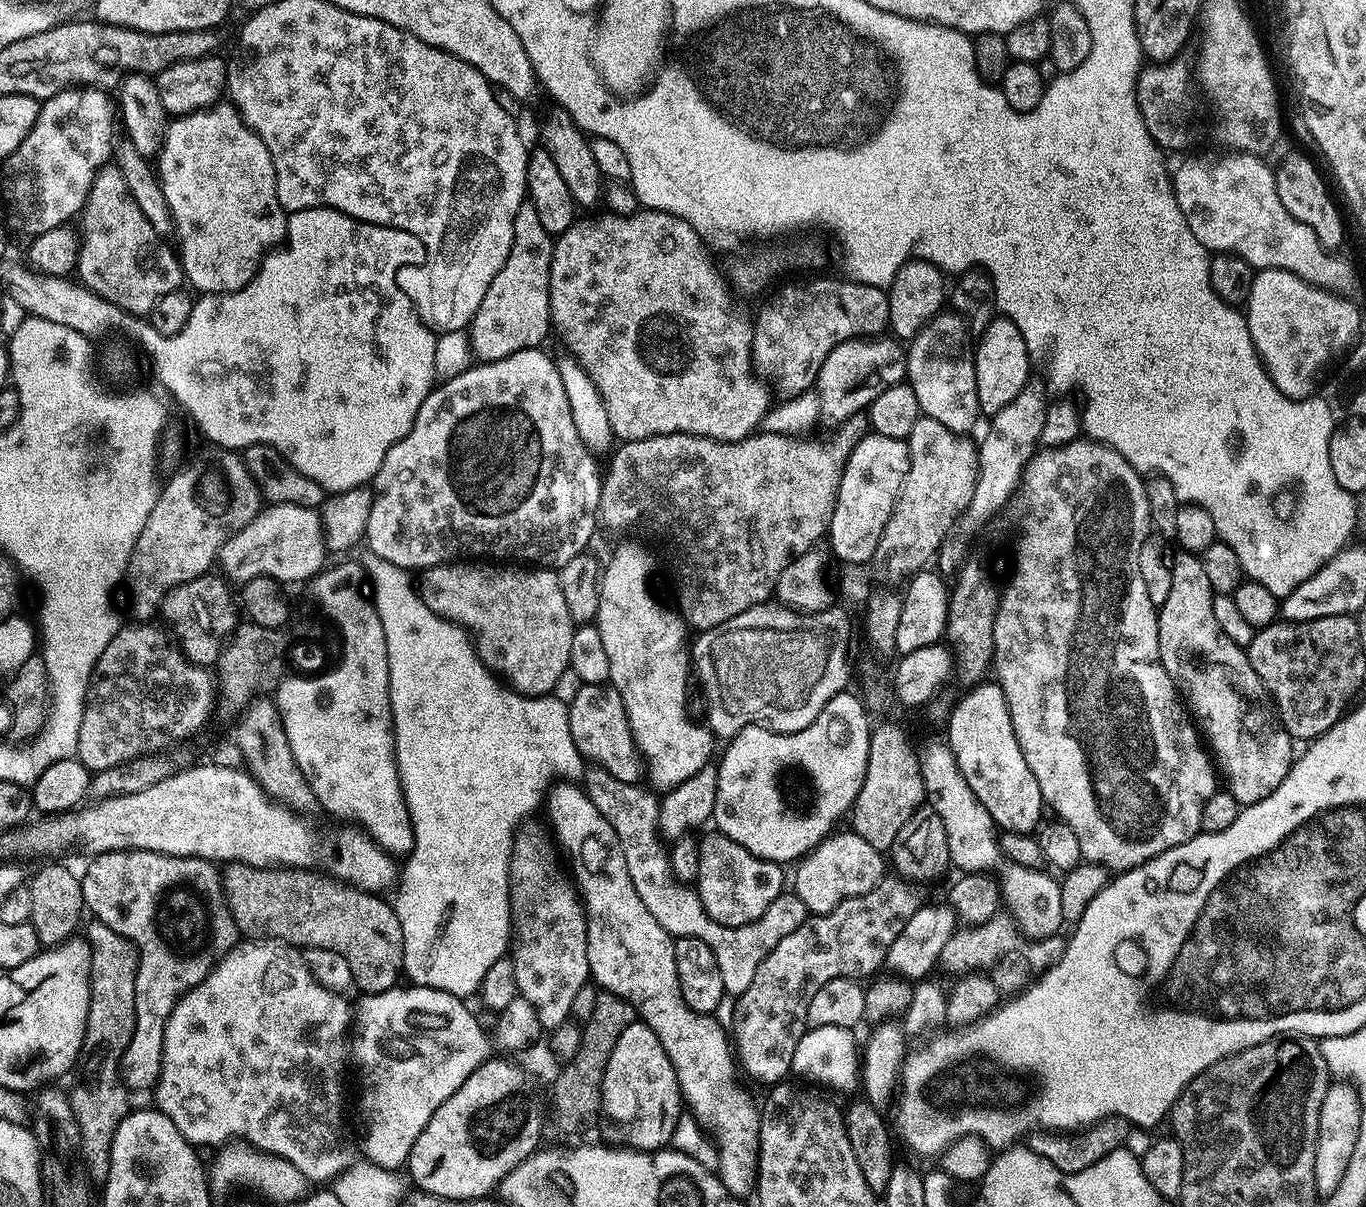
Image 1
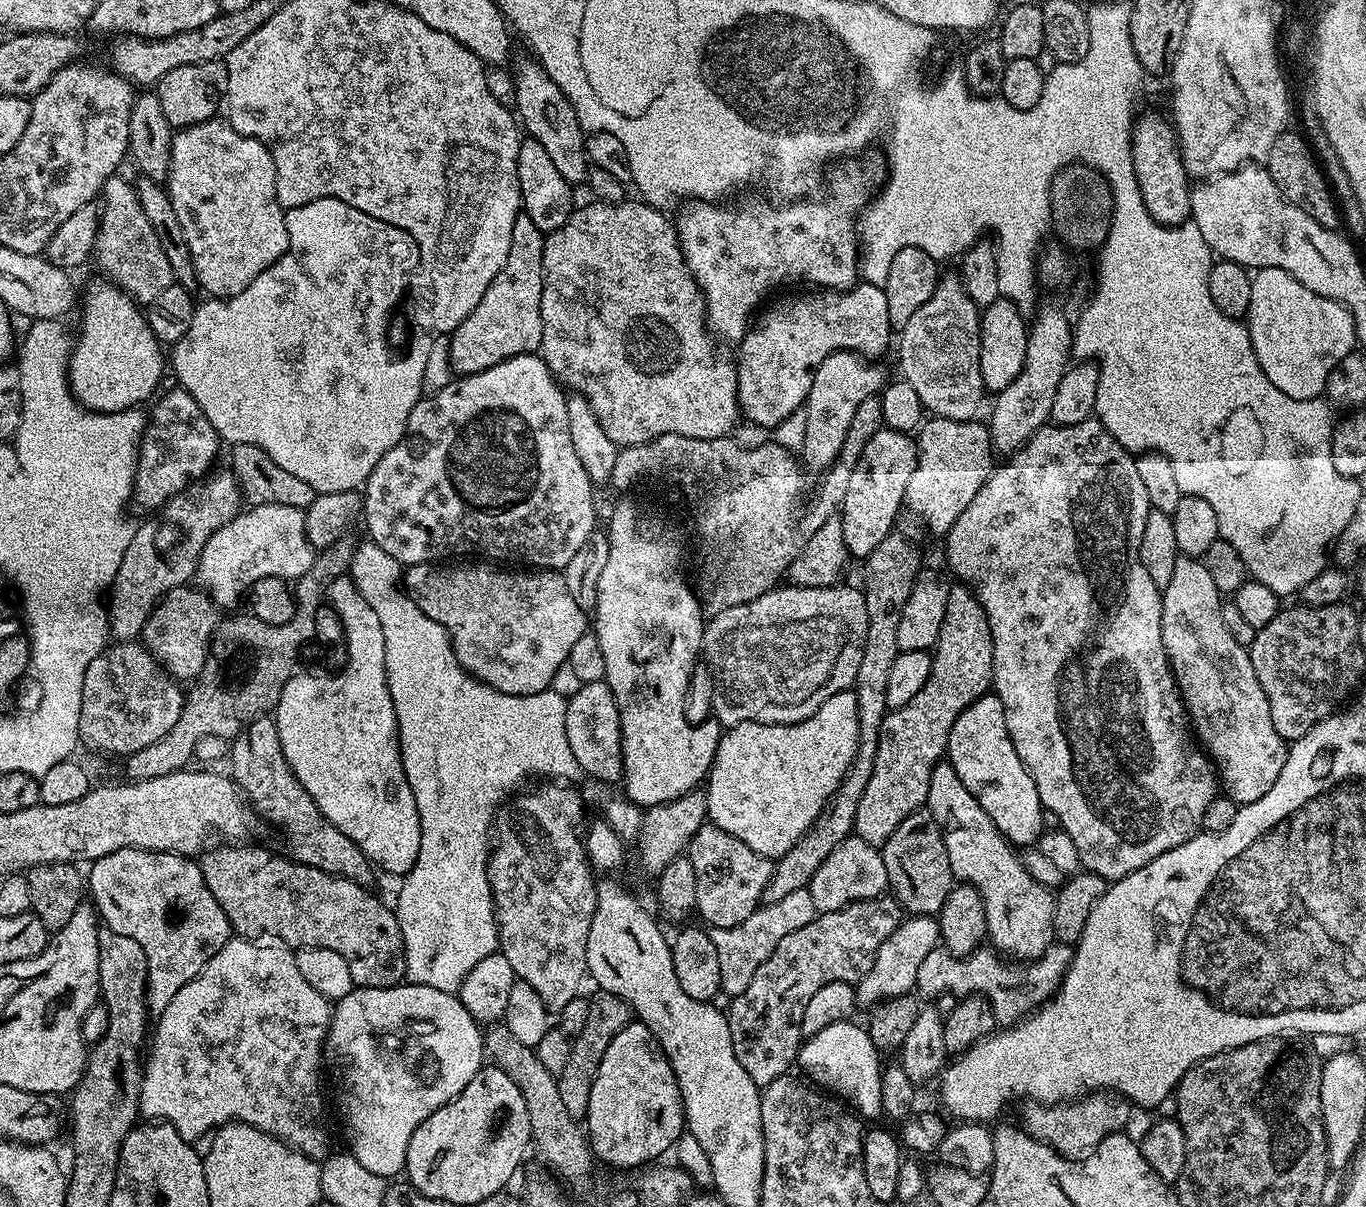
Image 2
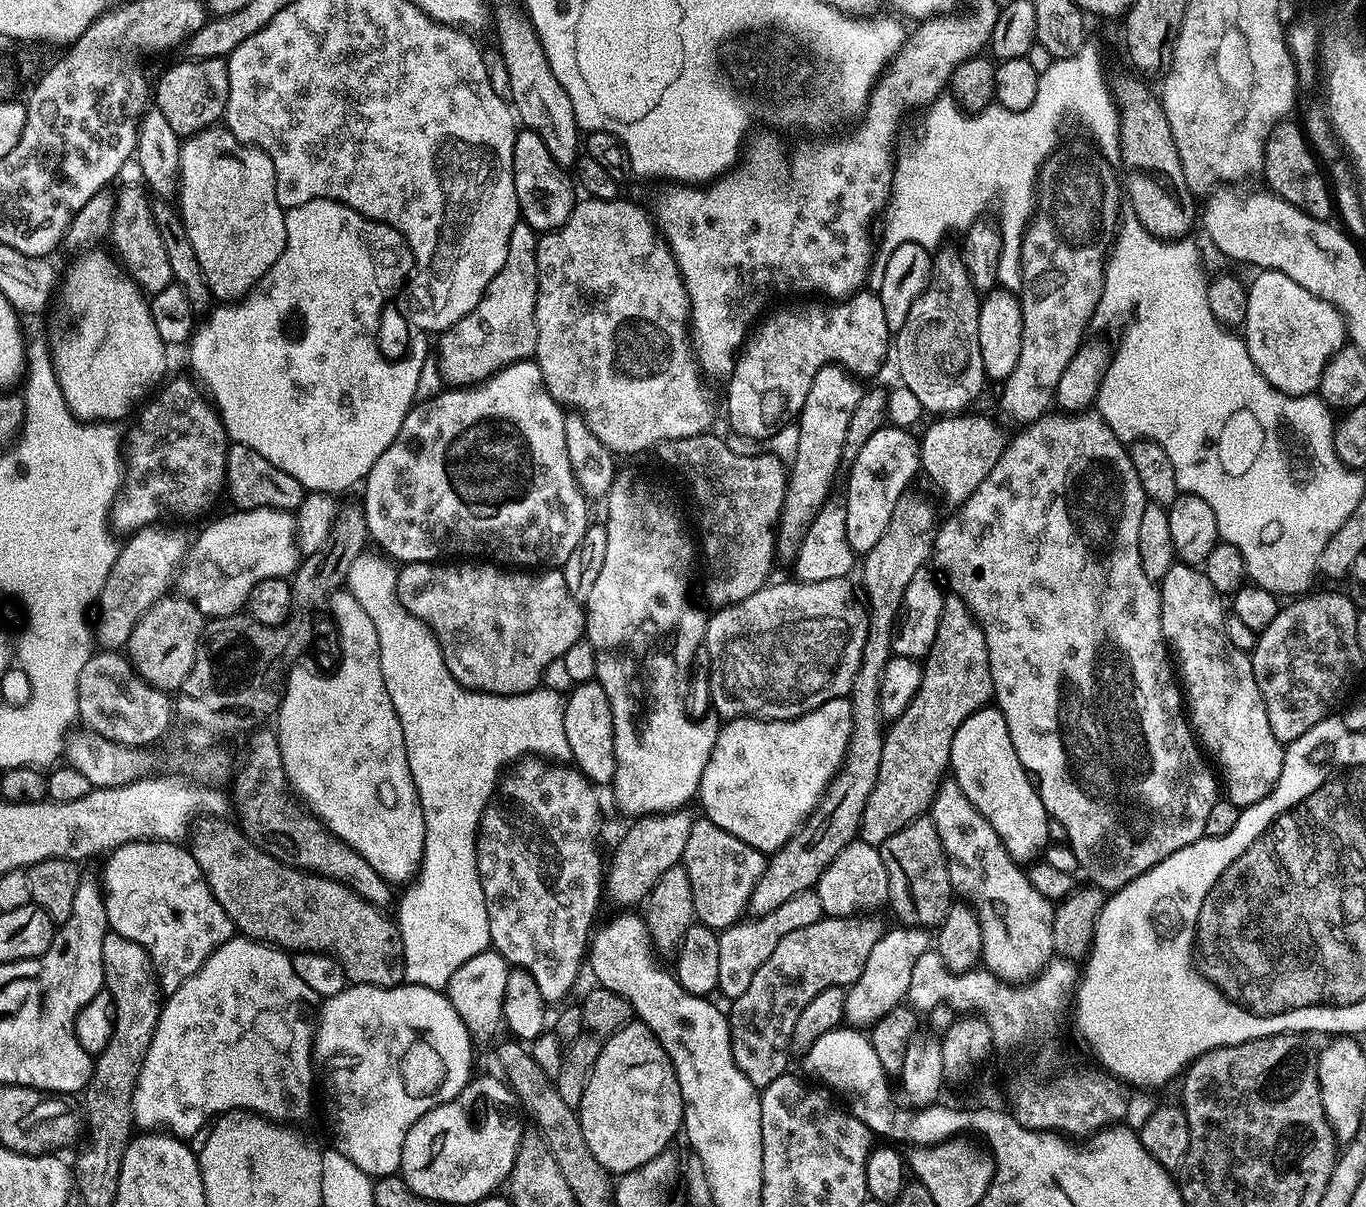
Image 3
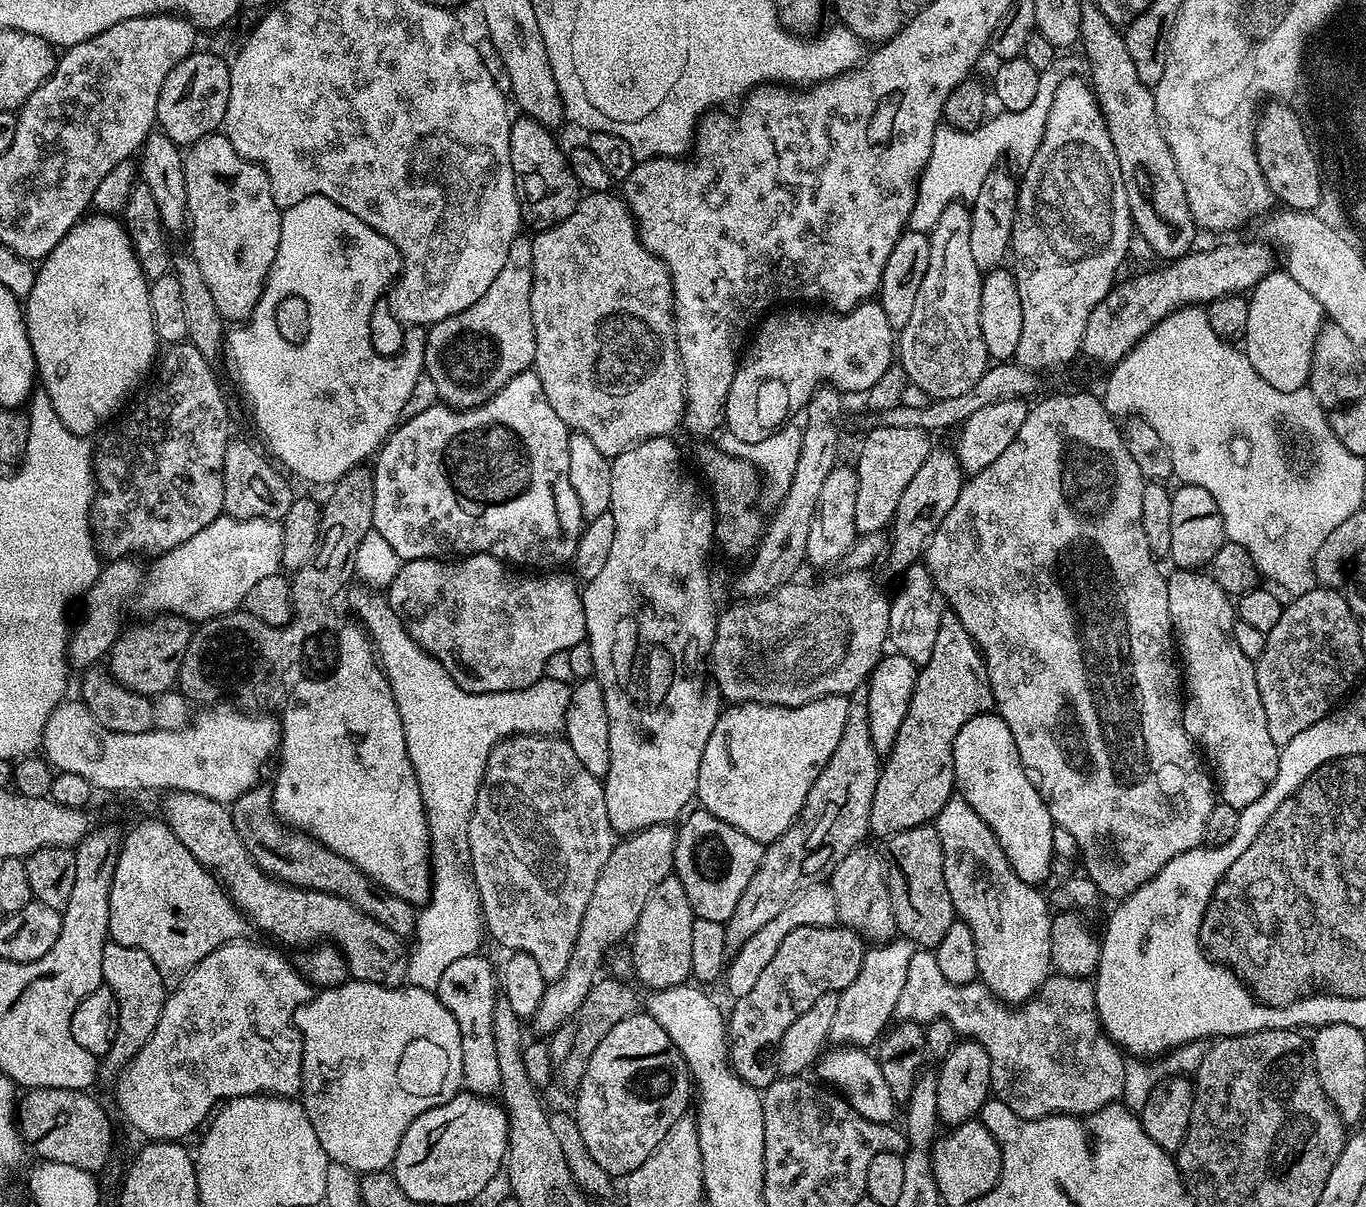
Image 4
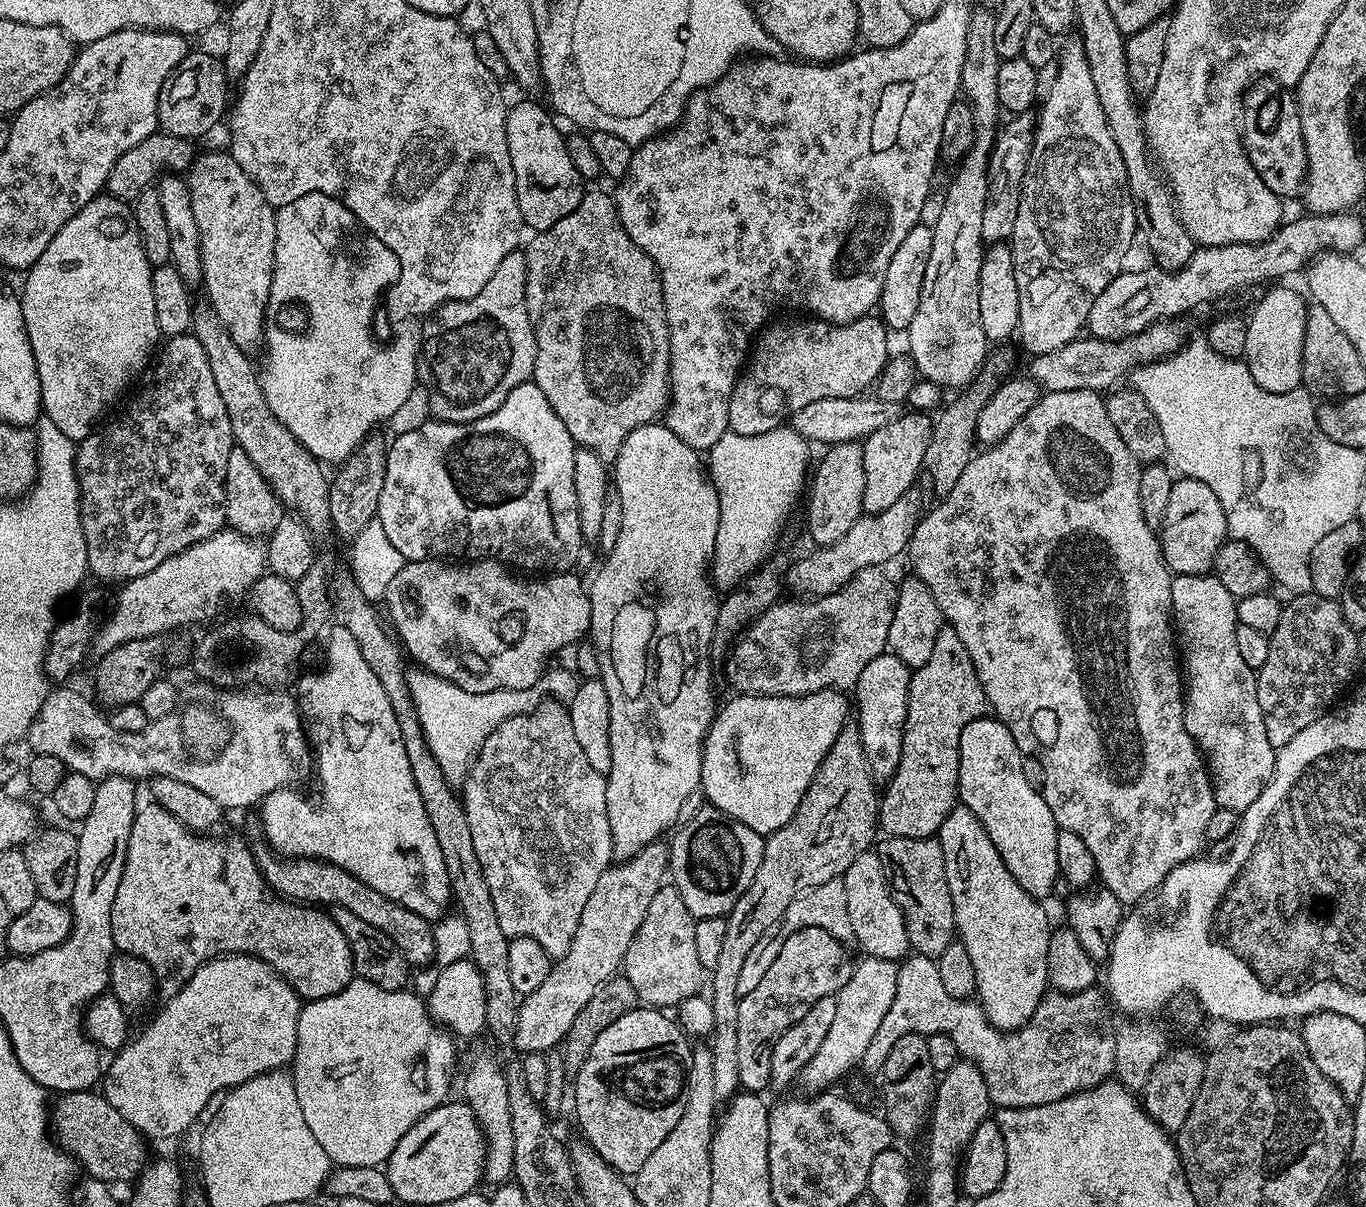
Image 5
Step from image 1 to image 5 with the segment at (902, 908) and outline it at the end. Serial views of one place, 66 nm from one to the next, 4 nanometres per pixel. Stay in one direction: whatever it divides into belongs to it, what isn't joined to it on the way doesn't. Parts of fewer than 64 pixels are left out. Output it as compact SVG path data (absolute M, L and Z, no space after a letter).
M818 926L785 936L778 958L770 962L758 986L754 986L750 994L741 996L738 1002L738 1078L743 1091L757 1094L769 1091L772 1075L765 1056L772 1044L783 1032L790 1030L790 1026L794 1026L818 998L835 996L842 986L846 986L854 960L848 957L844 948L847 948L845 941L834 938L834 934Z

